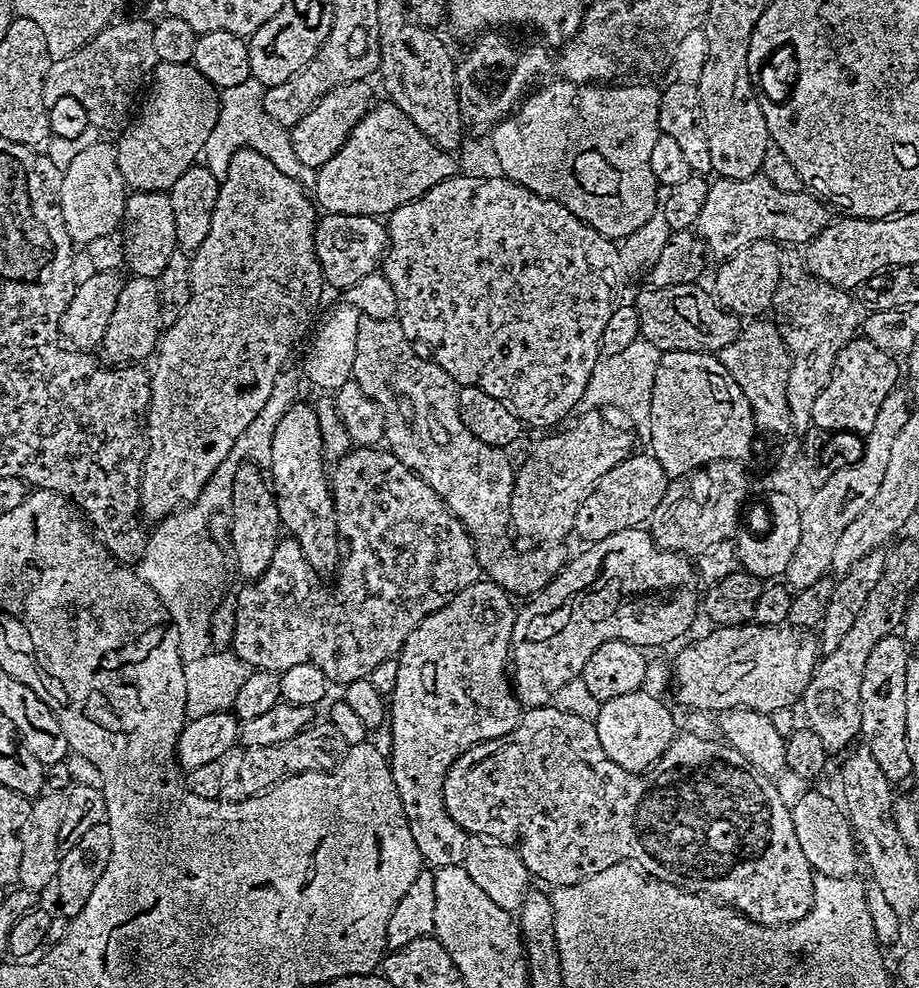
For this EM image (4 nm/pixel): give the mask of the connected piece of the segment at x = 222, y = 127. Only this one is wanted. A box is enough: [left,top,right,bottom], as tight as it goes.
[202,78,316,186]

